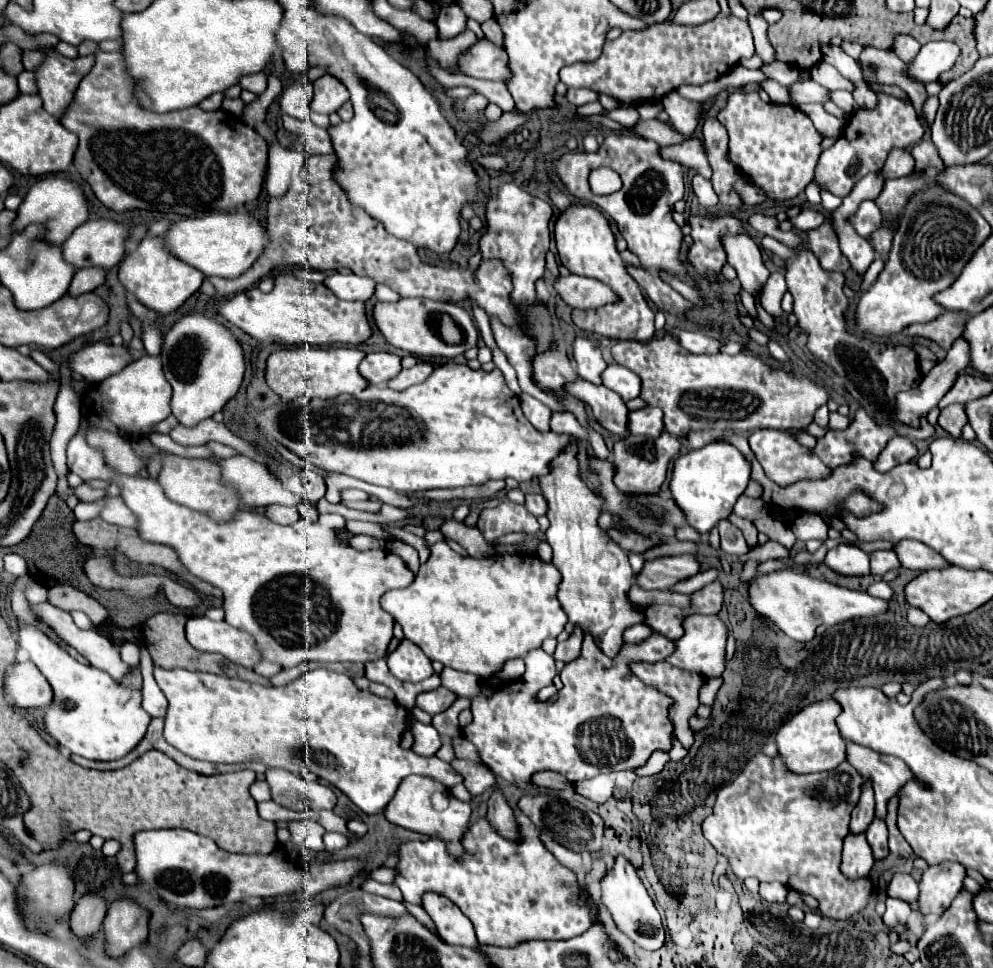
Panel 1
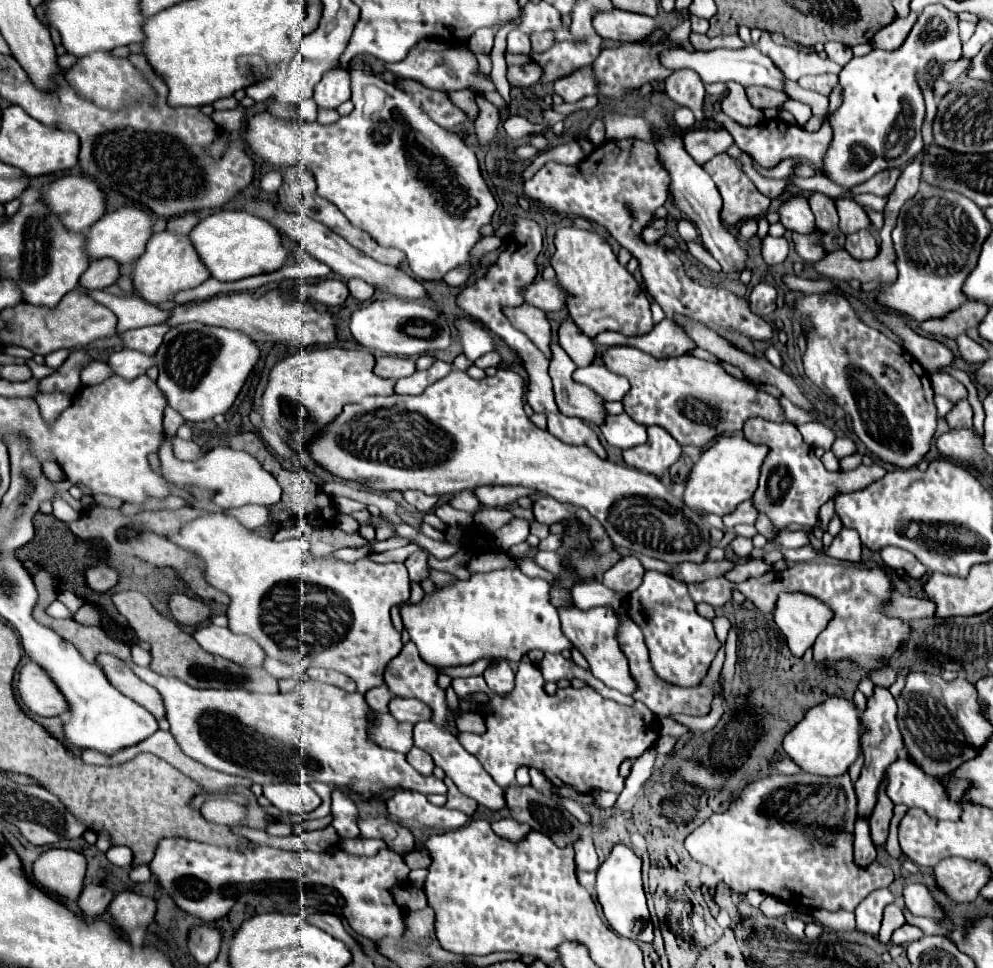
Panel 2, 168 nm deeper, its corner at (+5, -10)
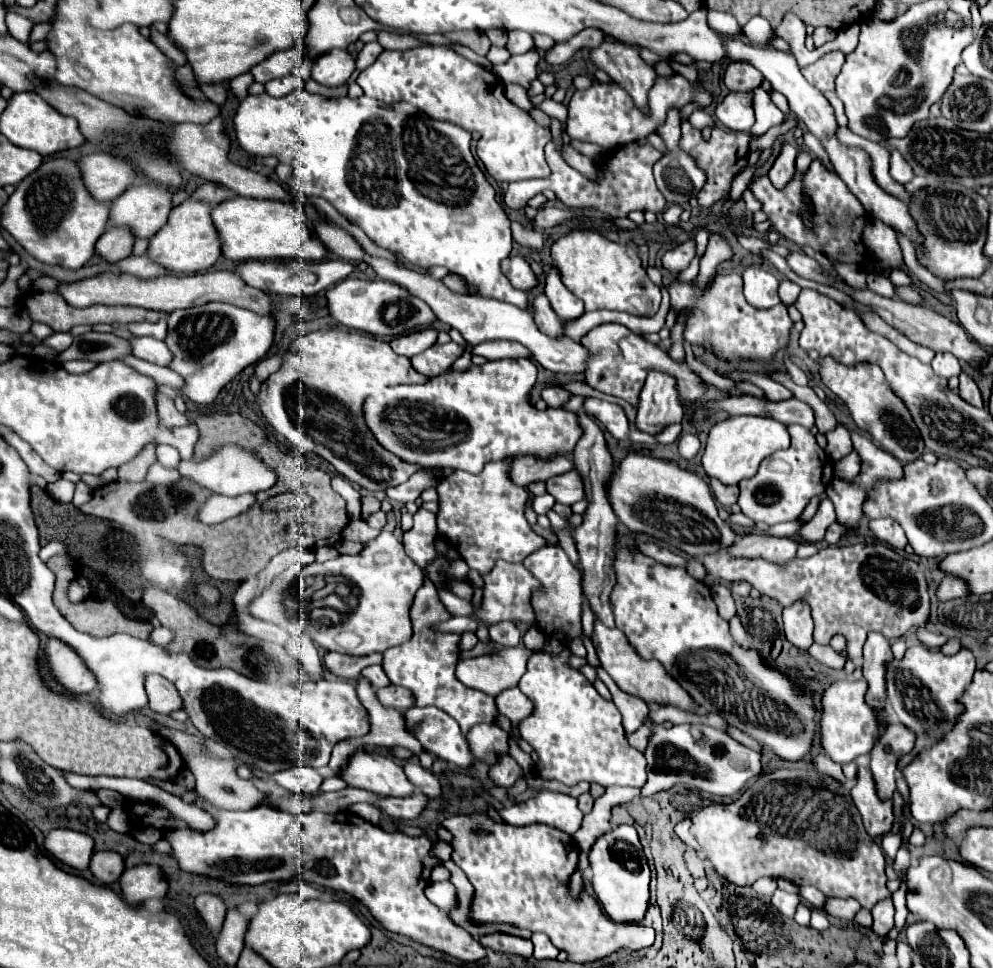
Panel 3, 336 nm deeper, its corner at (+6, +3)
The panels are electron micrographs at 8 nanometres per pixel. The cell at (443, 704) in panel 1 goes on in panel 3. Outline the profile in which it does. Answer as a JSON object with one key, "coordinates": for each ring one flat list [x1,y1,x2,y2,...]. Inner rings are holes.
{"coordinates":[[398,685,378,689,376,695,378,695,382,705,394,707,394,709,400,709,400,711,406,711,410,705,414,705,414,695,410,691,406,691,404,687,398,687]]}

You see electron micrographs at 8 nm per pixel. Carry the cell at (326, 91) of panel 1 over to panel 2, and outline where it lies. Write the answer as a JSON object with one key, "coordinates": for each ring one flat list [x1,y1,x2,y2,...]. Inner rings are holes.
{"coordinates":[[331,68,323,80,315,84,313,100,323,108,337,108,351,98,351,76,347,68]]}

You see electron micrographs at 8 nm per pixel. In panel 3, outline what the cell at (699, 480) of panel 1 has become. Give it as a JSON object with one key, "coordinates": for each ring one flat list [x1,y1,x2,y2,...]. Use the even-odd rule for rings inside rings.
{"coordinates":[[756,415,726,417,722,421,716,421,708,433,702,467,710,479,718,479,722,485,738,485,742,479,750,479,752,475,756,475,760,463,776,449,786,447,790,447,790,437,784,423]]}

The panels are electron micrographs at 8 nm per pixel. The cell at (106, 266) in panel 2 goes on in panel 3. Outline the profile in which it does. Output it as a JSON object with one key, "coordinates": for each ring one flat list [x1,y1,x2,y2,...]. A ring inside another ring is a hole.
{"coordinates":[[110,227,96,241,96,255,108,263,118,263,132,253,132,243,134,235,130,235,130,231,126,231,124,227]]}

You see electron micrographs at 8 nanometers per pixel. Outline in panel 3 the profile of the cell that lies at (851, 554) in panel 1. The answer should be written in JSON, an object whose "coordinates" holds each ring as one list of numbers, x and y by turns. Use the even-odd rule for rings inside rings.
{"coordinates":[[832,479,826,489,828,499,832,499,836,509,836,523,840,523,846,531,858,531,862,519,862,499,864,491,858,485,850,485,846,481]]}

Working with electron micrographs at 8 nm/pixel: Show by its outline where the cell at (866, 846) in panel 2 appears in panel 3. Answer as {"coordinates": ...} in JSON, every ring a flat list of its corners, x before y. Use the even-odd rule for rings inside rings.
{"coordinates":[[864,767,858,769,858,781,852,787,852,799,862,815,866,833,872,839,876,839,892,829,892,821,894,821,892,801,878,799,874,779,872,779,870,771]]}

